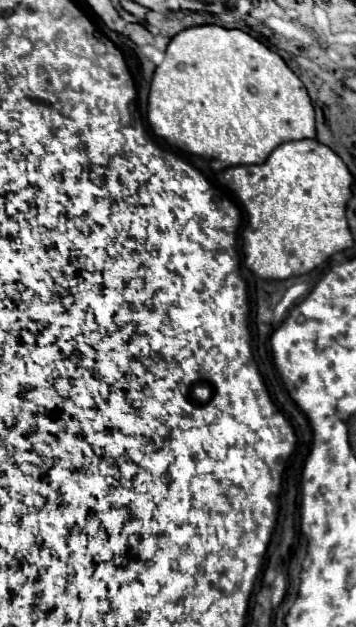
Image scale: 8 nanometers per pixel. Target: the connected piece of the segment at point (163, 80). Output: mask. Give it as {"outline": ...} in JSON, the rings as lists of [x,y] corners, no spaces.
{"outline":[[[215,24],[187,28],[169,42],[165,60],[153,74],[147,120],[153,132],[159,138],[165,138],[171,146],[189,154],[219,160],[225,166],[263,164],[279,144],[315,138],[315,110],[311,98],[303,82],[283,58],[247,32],[227,30]]]}

